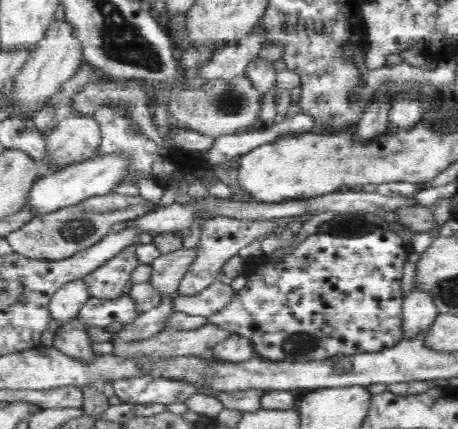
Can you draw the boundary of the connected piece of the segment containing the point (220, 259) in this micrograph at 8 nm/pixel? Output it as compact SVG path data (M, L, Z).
M308 213L271 220L238 219L220 215L203 218L200 220L200 239L202 240L200 241L200 245L203 250L198 261L193 263L190 271L181 281L182 285L180 286L179 292L182 296L198 294L200 290L216 282L216 275L224 271L226 262L230 258L237 256L240 250L244 250L250 244L256 244L258 246L268 236L273 236L276 230L282 230L282 228L289 229L292 224L300 224L300 226L309 224L310 221L316 219L316 215L316 213Z

